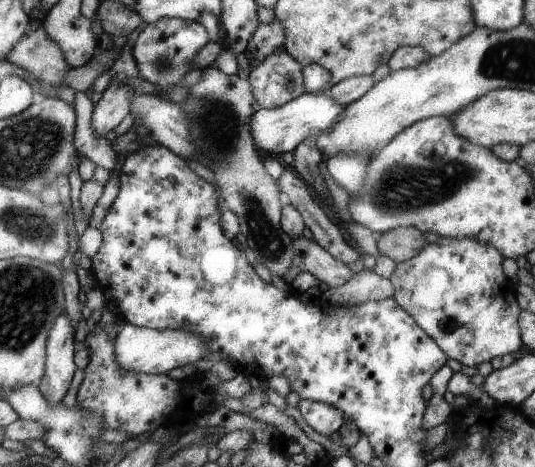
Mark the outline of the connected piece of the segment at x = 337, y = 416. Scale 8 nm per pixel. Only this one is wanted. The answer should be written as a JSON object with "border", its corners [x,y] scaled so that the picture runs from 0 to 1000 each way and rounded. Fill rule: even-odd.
{"border":[[[561,852],[555,869],[566,897],[596,931],[615,934],[624,923],[632,923],[645,899],[643,884],[611,861]]]}

